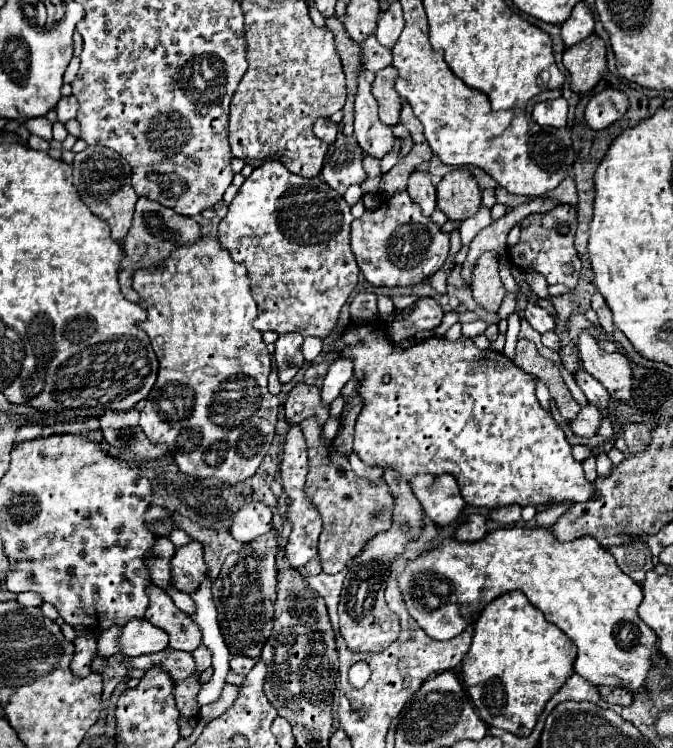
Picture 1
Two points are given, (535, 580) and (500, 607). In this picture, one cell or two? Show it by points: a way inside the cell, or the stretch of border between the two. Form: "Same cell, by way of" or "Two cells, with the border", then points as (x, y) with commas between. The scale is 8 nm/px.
Two cells, with the border (474, 618), (478, 617), (495, 598), (515, 590), (520, 590), (531, 601), (531, 604), (545, 615), (545, 620), (558, 626), (573, 641), (577, 649)

